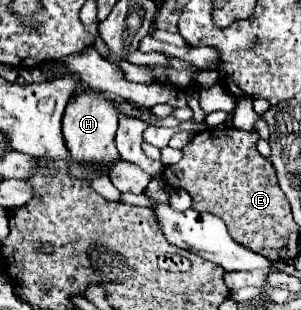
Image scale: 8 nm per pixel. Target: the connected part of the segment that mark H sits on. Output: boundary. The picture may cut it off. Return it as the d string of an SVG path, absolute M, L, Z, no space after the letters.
M81 89L77 91L65 109L63 115L63 137L71 151L73 161L85 163L85 165L111 165L119 159L119 153L115 149L115 131L119 121L119 109L109 101L103 93L93 89Z

